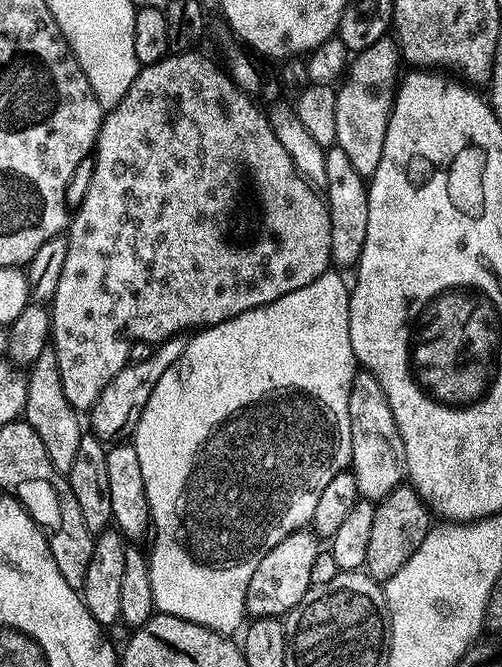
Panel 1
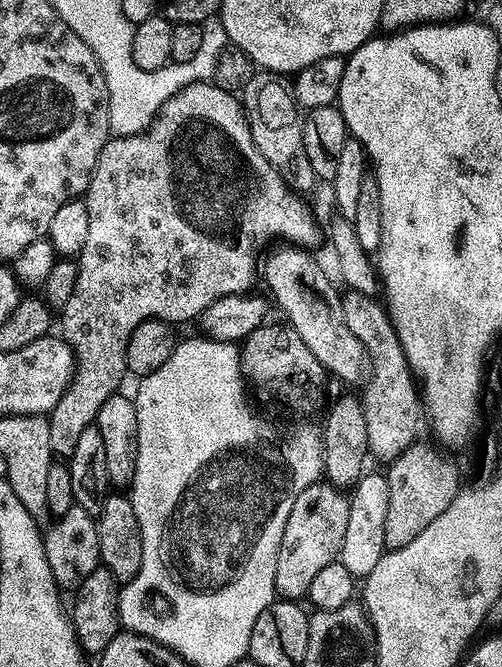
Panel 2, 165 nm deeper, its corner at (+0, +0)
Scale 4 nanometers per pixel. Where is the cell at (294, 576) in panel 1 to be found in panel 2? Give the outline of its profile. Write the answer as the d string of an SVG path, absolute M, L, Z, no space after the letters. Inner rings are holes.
M327 482L306 486L290 510L286 530L282 534L282 546L278 550L278 566L274 570L276 591L293 602L307 597L310 582L330 562L338 559L342 550L342 538L346 538L346 521L350 518L349 497L339 488Z

